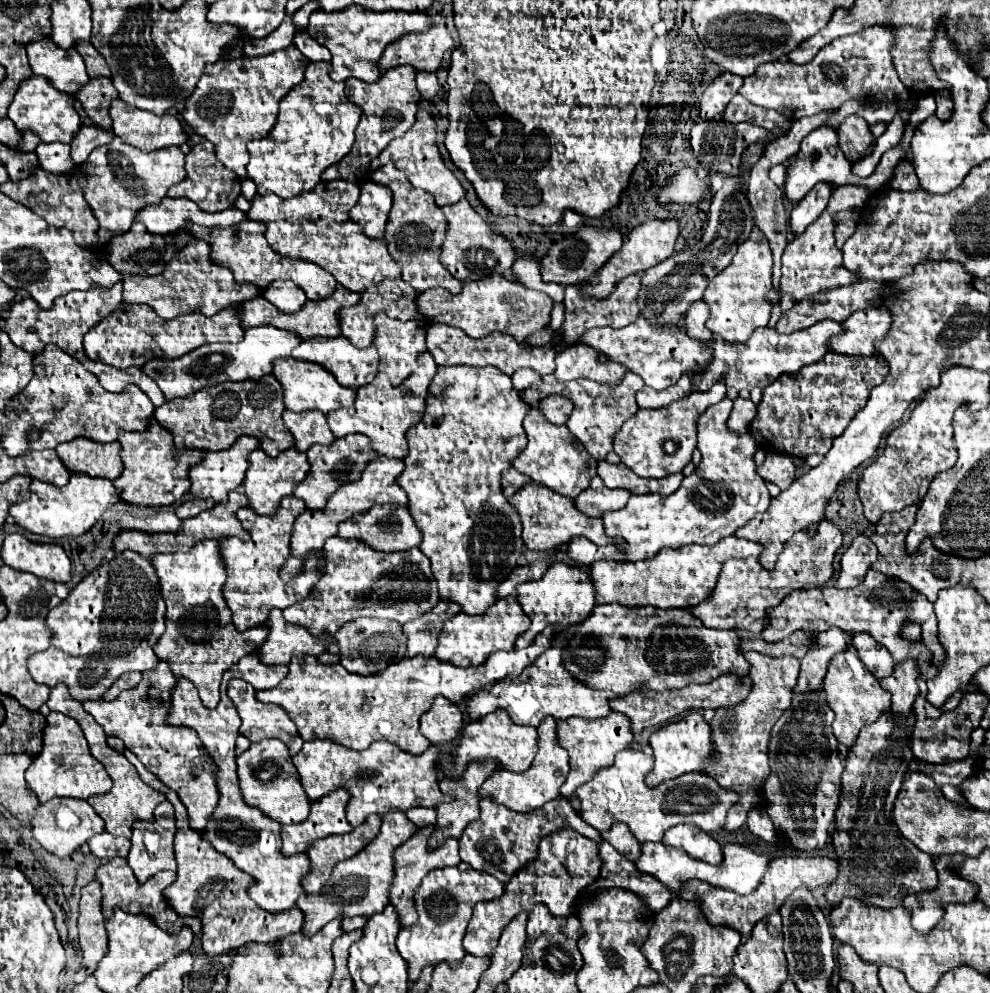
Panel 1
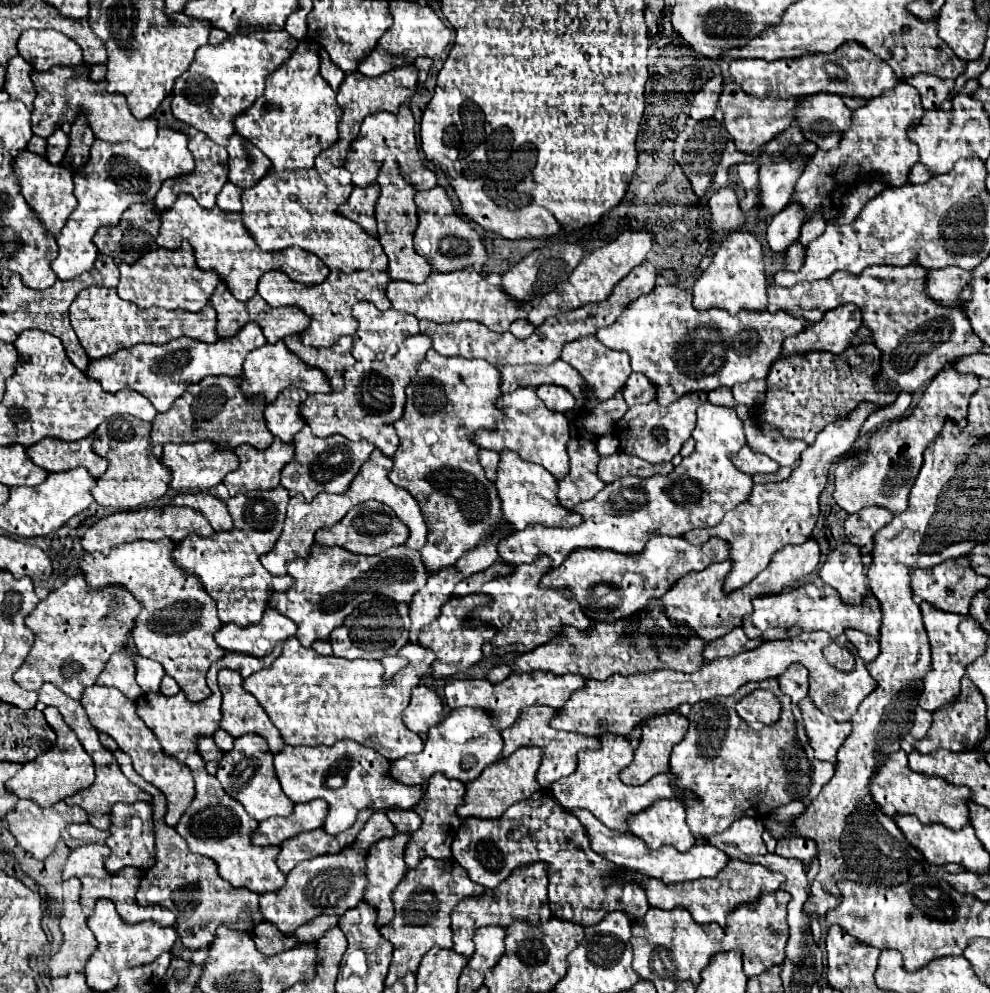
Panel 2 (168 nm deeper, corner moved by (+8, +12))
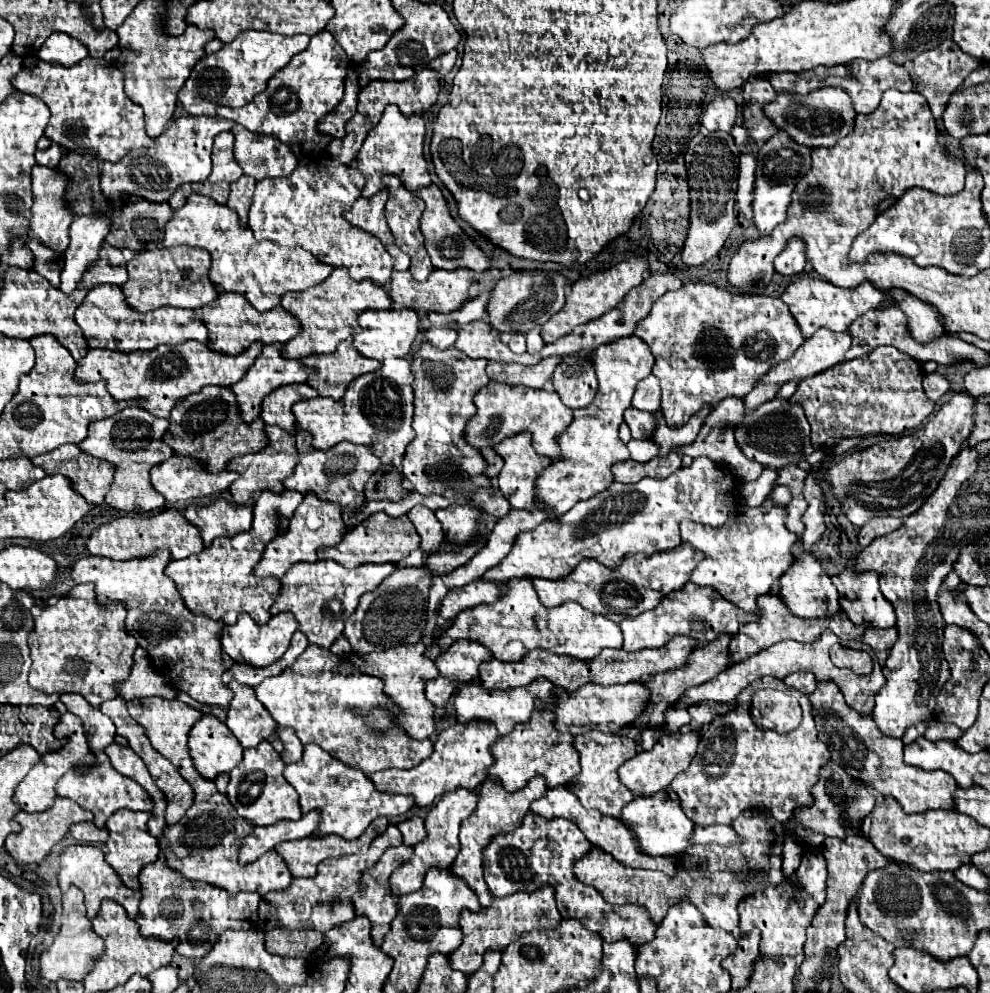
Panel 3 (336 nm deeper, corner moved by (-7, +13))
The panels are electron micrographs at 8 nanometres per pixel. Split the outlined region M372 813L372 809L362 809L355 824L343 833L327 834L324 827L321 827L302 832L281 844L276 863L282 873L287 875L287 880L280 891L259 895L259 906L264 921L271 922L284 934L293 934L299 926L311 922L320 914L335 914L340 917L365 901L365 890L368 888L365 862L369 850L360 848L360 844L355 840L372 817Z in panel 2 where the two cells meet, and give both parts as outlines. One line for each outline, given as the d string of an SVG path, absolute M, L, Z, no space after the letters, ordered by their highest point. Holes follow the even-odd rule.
M362 809L357 815L355 824L340 834L327 834L324 827L321 827L288 838L281 844L280 854L276 857L278 868L284 875L288 875L303 860L325 857L343 850L345 846L355 842L358 833L372 817L372 813L372 809Z
M354 842L329 856L299 862L287 875L280 891L259 895L264 921L271 922L284 934L293 934L299 926L311 922L320 914L335 914L340 917L352 907L356 907L365 901L365 890L368 888L368 878L365 877L368 852L366 848L360 848L358 842Z

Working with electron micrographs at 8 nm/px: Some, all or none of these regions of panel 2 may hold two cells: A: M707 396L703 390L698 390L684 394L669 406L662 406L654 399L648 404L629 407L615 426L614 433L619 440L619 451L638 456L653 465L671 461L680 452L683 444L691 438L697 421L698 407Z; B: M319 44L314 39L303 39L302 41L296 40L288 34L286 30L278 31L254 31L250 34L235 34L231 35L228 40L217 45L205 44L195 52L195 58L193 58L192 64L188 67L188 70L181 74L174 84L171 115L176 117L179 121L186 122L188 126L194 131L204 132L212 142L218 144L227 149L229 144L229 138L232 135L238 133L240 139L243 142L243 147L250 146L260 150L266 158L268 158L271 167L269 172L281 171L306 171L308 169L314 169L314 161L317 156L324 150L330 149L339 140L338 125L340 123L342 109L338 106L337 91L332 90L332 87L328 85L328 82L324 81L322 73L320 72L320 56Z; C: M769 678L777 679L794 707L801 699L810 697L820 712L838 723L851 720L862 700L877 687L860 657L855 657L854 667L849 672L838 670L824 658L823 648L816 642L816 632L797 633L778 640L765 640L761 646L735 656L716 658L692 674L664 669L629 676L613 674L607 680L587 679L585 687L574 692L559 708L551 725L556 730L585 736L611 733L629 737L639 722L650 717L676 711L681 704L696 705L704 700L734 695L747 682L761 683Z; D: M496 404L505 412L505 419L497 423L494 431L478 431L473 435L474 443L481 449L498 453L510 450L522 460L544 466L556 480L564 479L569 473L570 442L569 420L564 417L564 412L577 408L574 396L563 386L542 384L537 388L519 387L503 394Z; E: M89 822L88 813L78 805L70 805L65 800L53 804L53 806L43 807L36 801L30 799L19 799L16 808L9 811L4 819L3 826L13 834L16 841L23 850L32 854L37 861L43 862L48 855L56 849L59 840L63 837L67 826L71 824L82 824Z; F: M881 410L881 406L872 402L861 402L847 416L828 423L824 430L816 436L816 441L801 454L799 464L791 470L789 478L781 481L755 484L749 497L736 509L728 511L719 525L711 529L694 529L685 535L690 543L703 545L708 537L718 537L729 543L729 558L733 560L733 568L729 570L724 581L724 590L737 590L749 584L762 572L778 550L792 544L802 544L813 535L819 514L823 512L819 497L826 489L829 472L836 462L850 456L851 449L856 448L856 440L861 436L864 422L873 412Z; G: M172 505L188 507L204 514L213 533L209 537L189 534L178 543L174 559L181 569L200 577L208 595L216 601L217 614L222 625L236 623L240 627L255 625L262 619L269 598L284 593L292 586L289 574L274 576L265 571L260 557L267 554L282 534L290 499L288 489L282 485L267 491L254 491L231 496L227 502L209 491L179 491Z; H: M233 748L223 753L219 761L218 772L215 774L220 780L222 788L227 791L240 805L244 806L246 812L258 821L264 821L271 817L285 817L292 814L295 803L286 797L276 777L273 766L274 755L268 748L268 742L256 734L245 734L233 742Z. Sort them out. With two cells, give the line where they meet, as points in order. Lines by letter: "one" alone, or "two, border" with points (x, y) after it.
A: one
B: two, border (299, 41), (291, 55), (267, 78), (263, 92), (234, 120), (236, 132)
C: two, border (776, 678), (791, 664), (800, 662), (808, 670), (809, 696)
D: two, border (535, 388), (535, 393), (547, 407), (563, 413)
E: one
F: one
G: two, border (225, 502), (232, 520), (232, 527), (227, 530), (214, 532)
H: one

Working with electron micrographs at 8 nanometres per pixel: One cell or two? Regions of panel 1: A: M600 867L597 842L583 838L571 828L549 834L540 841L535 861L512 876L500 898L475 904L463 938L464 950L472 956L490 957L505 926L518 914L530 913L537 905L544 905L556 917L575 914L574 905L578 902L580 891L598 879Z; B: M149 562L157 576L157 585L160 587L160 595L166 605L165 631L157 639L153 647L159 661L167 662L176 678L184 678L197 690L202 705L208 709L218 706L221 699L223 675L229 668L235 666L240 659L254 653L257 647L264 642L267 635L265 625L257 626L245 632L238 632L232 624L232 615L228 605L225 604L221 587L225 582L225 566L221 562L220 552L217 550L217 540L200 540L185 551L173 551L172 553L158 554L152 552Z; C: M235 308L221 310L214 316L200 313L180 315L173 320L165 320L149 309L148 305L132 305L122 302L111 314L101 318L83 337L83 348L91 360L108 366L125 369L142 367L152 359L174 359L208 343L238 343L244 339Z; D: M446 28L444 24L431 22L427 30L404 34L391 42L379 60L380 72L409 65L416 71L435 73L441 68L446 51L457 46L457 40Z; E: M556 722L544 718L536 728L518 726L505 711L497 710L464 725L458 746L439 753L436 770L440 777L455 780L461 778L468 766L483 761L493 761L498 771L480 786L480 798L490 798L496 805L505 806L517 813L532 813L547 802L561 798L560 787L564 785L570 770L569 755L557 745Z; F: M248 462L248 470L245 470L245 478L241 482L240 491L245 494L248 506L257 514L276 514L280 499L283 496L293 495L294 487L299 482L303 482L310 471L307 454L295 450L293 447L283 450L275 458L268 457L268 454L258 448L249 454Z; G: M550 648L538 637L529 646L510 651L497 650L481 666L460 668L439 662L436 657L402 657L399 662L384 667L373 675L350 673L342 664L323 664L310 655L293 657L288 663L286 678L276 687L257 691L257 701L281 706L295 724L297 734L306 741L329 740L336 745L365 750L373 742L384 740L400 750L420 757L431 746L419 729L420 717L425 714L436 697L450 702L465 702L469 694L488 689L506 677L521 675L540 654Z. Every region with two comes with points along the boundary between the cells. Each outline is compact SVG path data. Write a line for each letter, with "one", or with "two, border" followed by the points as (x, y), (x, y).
A: one
B: one
C: one
D: one
E: two, border (536, 728), (536, 750), (527, 769), (519, 773), (506, 770), (498, 771)
F: one
G: one

